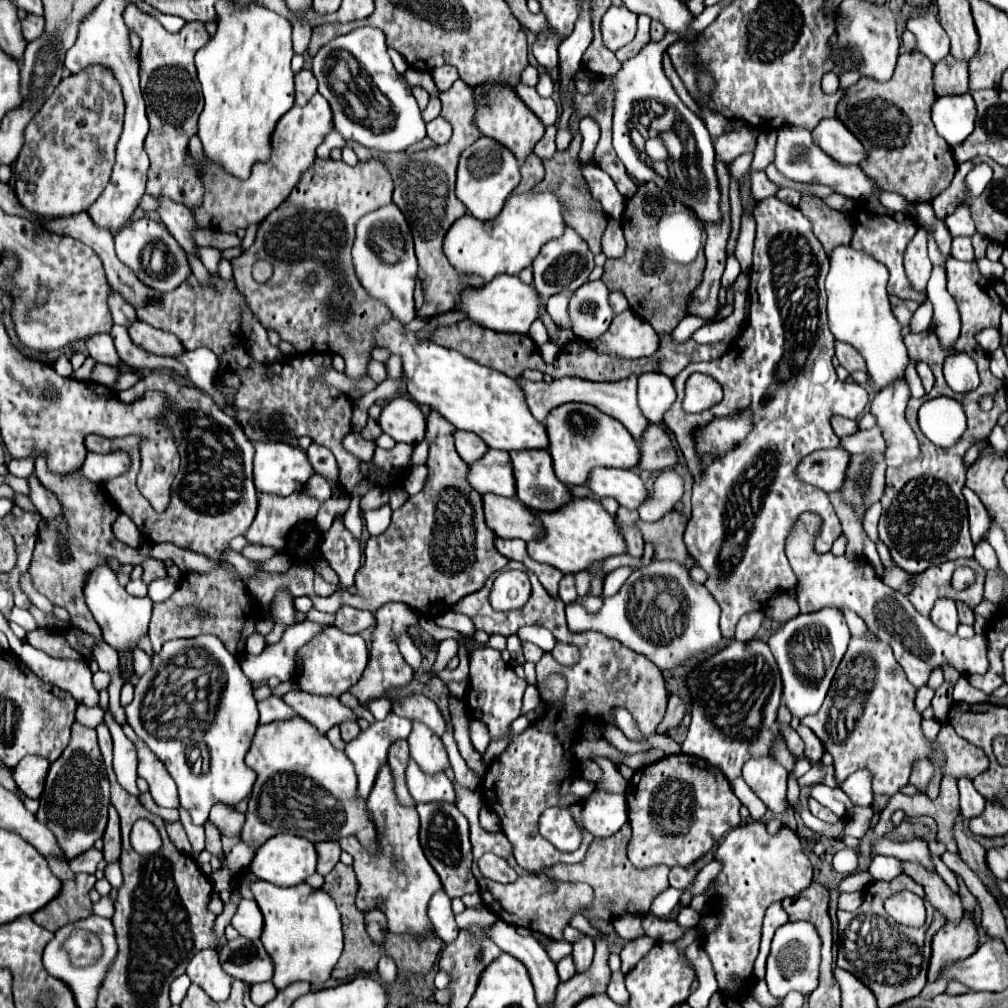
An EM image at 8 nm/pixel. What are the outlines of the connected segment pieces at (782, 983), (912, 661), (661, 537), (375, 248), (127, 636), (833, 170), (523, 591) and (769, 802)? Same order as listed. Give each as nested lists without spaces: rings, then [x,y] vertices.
[[[785,923],[775,931],[771,941],[771,951],[767,957],[767,987],[775,997],[785,997],[789,991],[799,991],[809,995],[817,989],[819,983],[819,961],[821,961],[821,937],[813,923]]]
[[[801,513],[795,521],[789,537],[787,537],[787,559],[797,575],[797,603],[801,613],[813,613],[825,607],[835,607],[839,611],[851,609],[857,613],[869,627],[869,631],[883,643],[893,649],[897,663],[903,667],[907,679],[915,687],[923,687],[929,679],[929,673],[939,665],[951,665],[961,675],[985,673],[987,663],[987,641],[983,635],[975,635],[971,639],[959,639],[957,635],[949,635],[933,625],[931,619],[919,615],[911,601],[885,585],[877,575],[873,565],[865,557],[849,559],[845,555],[825,553],[819,555],[813,549],[813,543],[821,529],[821,517],[817,513]]]
[[[671,511],[657,523],[637,521],[637,527],[641,529],[645,541],[651,541],[655,545],[657,559],[675,559],[685,565],[687,559],[685,543],[683,543],[685,523],[687,523],[685,513]]]
[[[393,203],[361,217],[361,221],[357,223],[357,237],[353,245],[353,263],[361,285],[373,299],[387,305],[397,321],[401,323],[413,321],[415,317],[413,291],[417,281],[417,259],[413,251],[411,229],[403,213]]]
[[[95,567],[89,577],[85,579],[85,603],[89,611],[93,613],[95,621],[99,623],[103,631],[103,639],[107,645],[111,645],[119,653],[127,653],[129,649],[137,647],[141,635],[147,633],[147,625],[151,619],[153,601],[149,597],[133,597],[125,591],[125,587],[117,581],[117,575],[111,571],[111,567]]]
[[[781,127],[777,131],[777,157],[775,157],[775,165],[777,169],[793,179],[793,181],[813,181],[817,179],[821,185],[829,185],[833,187],[837,193],[843,193],[855,201],[869,201],[871,197],[877,197],[877,201],[891,209],[891,211],[899,211],[899,213],[905,213],[907,211],[907,201],[903,197],[897,197],[895,193],[889,193],[889,191],[883,191],[871,177],[867,177],[863,173],[863,169],[859,165],[841,165],[837,161],[833,161],[831,157],[827,157],[825,153],[821,153],[821,149],[817,149],[813,145],[813,139],[811,139],[811,133],[805,131],[805,129],[797,129],[797,127]]]
[[[505,571],[493,583],[489,603],[495,611],[521,609],[531,597],[531,583],[525,571]]]
[[[771,755],[749,759],[743,765],[743,781],[767,805],[769,811],[785,813],[789,809],[787,771],[775,759],[771,759]]]

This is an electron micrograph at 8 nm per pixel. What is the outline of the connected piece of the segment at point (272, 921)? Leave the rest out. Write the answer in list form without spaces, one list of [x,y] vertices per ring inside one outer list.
[[[267,881],[251,883],[251,893],[265,917],[261,941],[275,961],[273,985],[285,989],[295,981],[325,983],[343,951],[341,917],[335,901],[323,891],[307,883],[295,887],[277,887]]]

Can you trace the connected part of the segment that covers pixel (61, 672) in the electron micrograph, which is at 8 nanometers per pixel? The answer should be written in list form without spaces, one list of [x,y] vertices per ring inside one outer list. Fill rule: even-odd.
[[[3,627],[3,633],[9,637],[11,651],[43,681],[57,685],[63,691],[69,691],[77,703],[87,707],[99,705],[99,695],[91,683],[89,665],[83,659],[53,659],[47,653],[31,647],[27,641],[19,641],[9,627]]]

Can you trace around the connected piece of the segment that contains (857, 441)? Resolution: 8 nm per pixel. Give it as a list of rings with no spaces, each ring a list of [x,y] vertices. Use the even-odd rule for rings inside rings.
[[[875,425],[869,431],[859,431],[853,437],[843,437],[841,439],[841,447],[847,449],[851,455],[855,455],[855,453],[871,453],[871,451],[883,453],[885,445],[887,445],[887,441],[883,439],[883,433],[881,433],[879,425]]]

